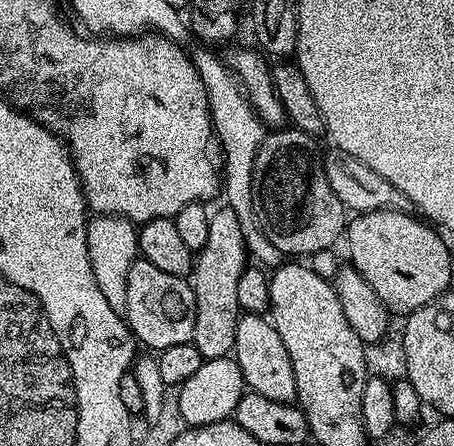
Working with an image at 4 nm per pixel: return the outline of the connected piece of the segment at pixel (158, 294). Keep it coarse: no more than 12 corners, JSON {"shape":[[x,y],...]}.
{"shape":[[136,258],[125,319],[147,350],[192,343],[195,300],[182,276]]}

